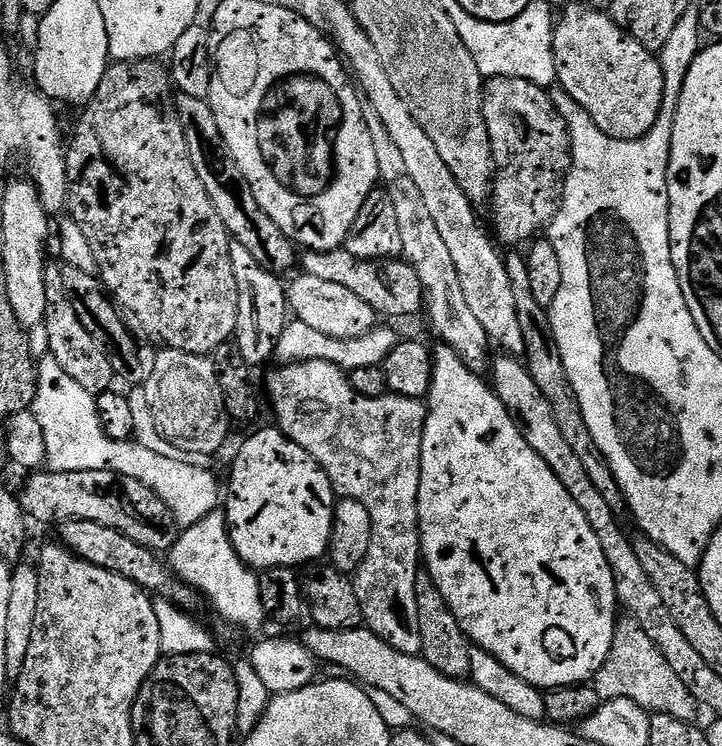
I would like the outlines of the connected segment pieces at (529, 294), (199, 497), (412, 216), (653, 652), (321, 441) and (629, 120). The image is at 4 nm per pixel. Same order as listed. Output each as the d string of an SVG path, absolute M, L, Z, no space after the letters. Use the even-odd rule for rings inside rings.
M516 250L509 251L504 256L506 274L510 276L510 290L514 292L514 310L518 312L519 329L522 330L522 342L524 343L523 363L528 365L530 378L534 378L534 383L538 385L538 390L542 390L546 402L550 402L550 411L554 414L554 419L558 421L558 431L562 434L562 439L574 450L578 462L582 462L582 470L586 470L586 475L590 477L590 482L606 498L606 506L617 518L624 518L629 515L628 503L624 501L622 490L614 478L608 463L604 461L604 455L594 446L594 438L590 438L590 430L586 430L586 420L582 418L582 412L578 406L578 398L570 386L570 378L566 374L566 366L562 366L562 354L558 350L558 342L554 338L552 323L548 317L548 309L538 306L538 301L534 299L534 294L530 287L530 270L527 259L520 256Z
M51 358L41 359L36 370L36 397L30 409L42 427L43 441L46 444L45 465L51 472L77 472L78 470L114 470L118 474L126 474L126 478L138 478L142 486L150 486L162 502L170 510L181 529L186 529L208 513L215 511L222 500L222 488L216 485L216 476L207 472L207 467L190 466L190 462L178 462L178 458L166 458L162 454L154 454L154 450L146 450L146 446L136 443L135 439L115 440L106 434L100 415L96 409L96 397L82 390L66 370L58 366Z
M367 99L363 101L364 117L366 118L366 130L370 130L370 138L374 141L374 155L378 161L378 174L380 175L380 184L383 191L390 194L390 202L394 202L394 214L398 218L398 227L402 229L402 250L404 251L403 259L412 267L414 274L418 274L418 282L424 291L423 307L428 308L428 320L432 323L432 328L436 331L437 336L441 339L443 347L454 350L454 354L458 354L458 358L462 360L464 365L477 374L484 374L490 368L490 355L488 356L488 348L490 349L490 341L486 330L482 330L482 325L478 322L478 317L470 310L469 304L462 291L462 281L458 279L458 270L454 267L454 262L450 255L450 249L445 246L442 237L439 234L438 226L434 222L434 218L430 215L426 201L422 199L422 193L419 192L418 186L410 178L409 171L406 170L402 153L398 150L398 145L390 138L386 125L382 123L382 118L378 118L374 105Z
M629 615L617 619L610 654L594 674L594 687L601 701L630 698L630 702L638 702L638 706L658 716L692 722L697 719L696 711L701 711L702 708L682 679L678 678L674 669L666 662L666 658L654 642L646 636L634 617Z
M297 360L294 364L281 363L268 376L268 400L276 415L275 427L288 436L330 478L332 491L340 498L354 498L370 510L372 541L362 566L354 574L358 602L362 606L364 624L382 642L402 650L402 654L420 655L421 635L418 634L418 605L414 599L416 573L421 571L420 523L418 522L418 486L422 434L428 417L424 400L385 394L366 397L356 393L349 373L325 360Z
M587 3L572 4L564 13L559 13L558 23L553 27L554 34L554 66L556 67L556 84L590 118L594 118L594 126L607 136L619 140L637 140L642 138L654 126L660 113L664 97L664 75L659 59L646 46L634 42L630 34L626 34L604 10L593 10Z

